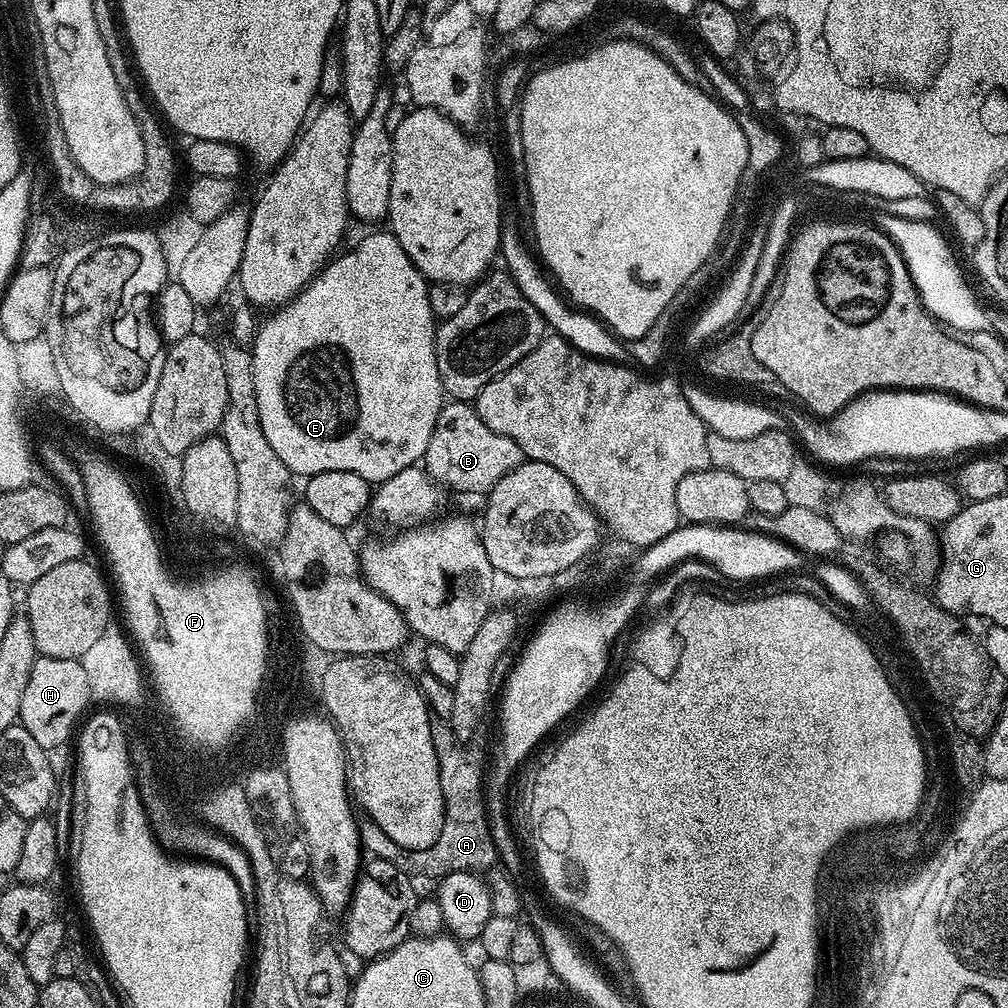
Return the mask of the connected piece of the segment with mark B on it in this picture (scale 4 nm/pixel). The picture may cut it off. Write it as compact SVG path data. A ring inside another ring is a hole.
M448 402L438 414L438 422L434 422L434 434L430 434L430 446L426 446L426 454L422 461L422 467L431 480L445 489L453 488L456 492L480 492L486 494L495 486L510 470L514 470L519 464L524 463L526 457L524 451L506 434L498 434L478 418L475 407L468 402Z

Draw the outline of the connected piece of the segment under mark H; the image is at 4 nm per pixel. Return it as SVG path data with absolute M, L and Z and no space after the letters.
M37 655L30 670L30 682L26 682L26 691L22 694L18 723L30 730L38 746L46 750L60 748L71 736L73 739L82 717L89 711L87 708L91 695L90 677L80 660Z

